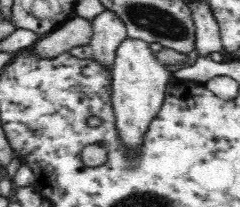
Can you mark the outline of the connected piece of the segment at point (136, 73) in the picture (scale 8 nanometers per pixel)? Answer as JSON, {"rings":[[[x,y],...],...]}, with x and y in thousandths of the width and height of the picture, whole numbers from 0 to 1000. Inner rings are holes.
{"rings":[[[529,179],[483,242],[467,324],[467,498],[492,652],[525,710],[592,700],[600,643],[621,633],[625,594],[675,517],[692,430],[725,372],[725,353],[700,343],[688,319],[633,251],[625,208],[596,188]]]}

